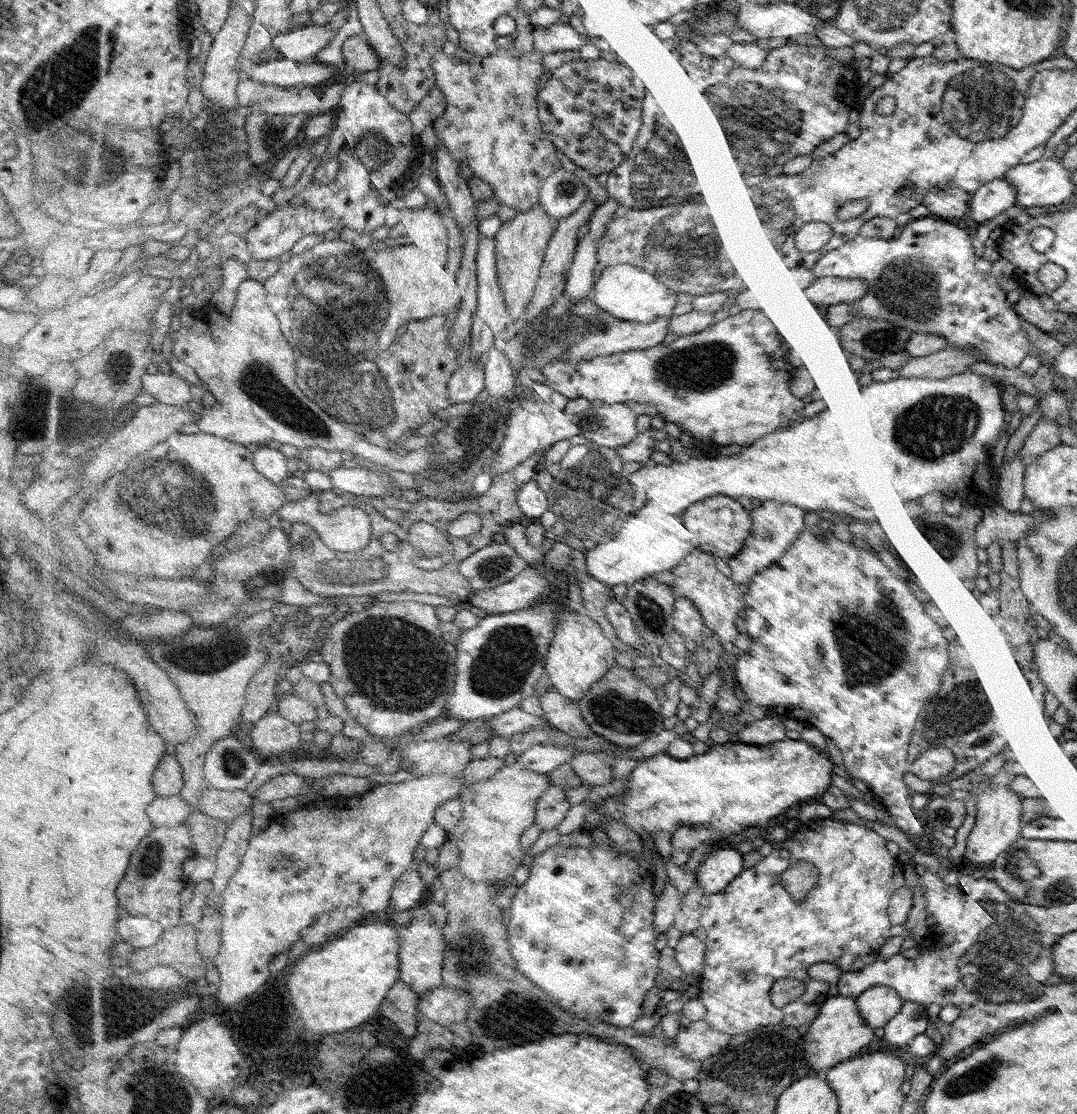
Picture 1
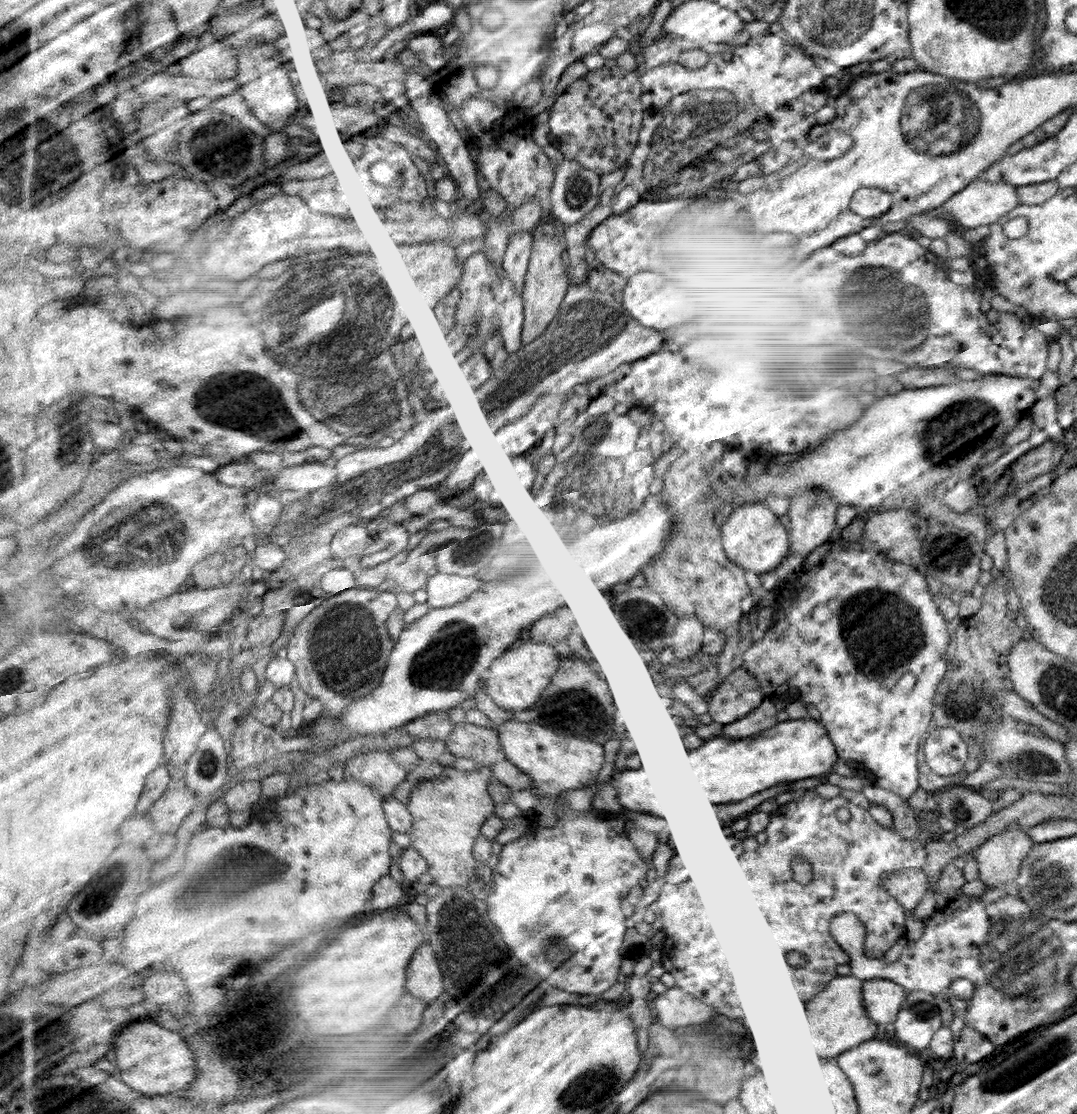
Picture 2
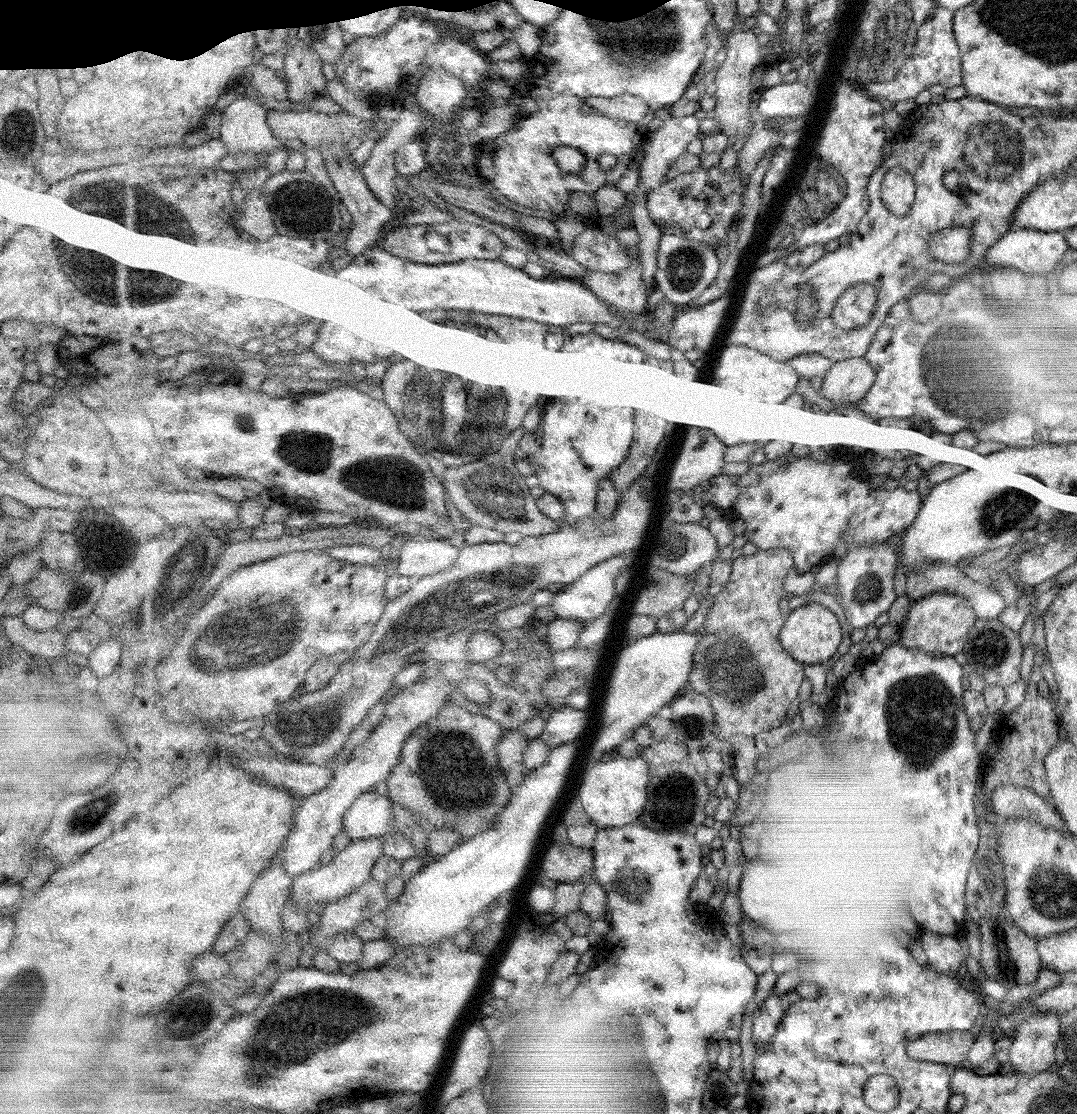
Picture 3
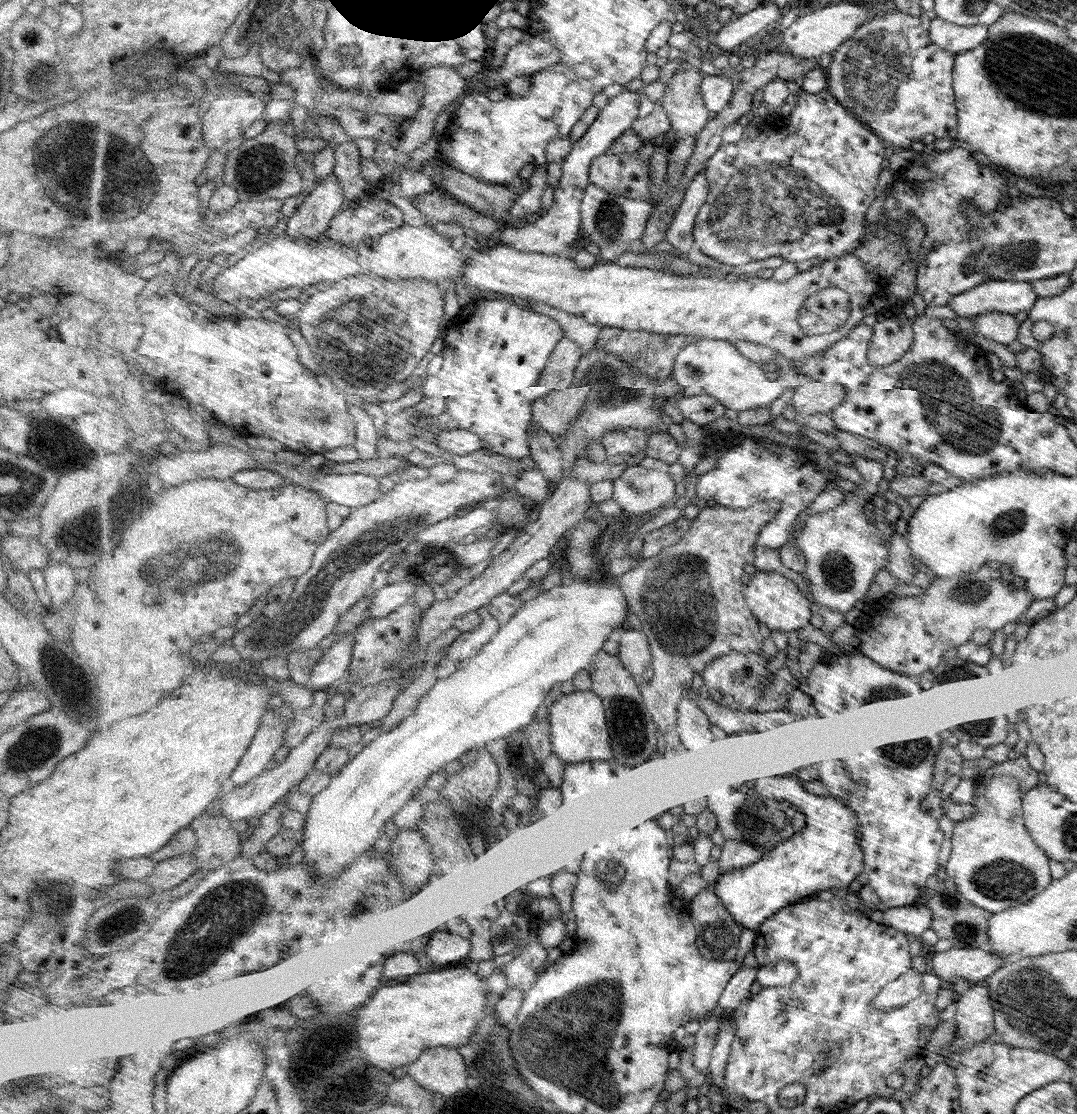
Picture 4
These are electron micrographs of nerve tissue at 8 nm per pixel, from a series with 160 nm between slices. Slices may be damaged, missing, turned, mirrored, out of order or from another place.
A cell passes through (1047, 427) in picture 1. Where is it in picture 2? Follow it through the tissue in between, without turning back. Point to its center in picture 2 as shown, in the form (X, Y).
(1034, 461)

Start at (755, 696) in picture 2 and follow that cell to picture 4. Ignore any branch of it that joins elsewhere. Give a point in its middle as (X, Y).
(829, 853)

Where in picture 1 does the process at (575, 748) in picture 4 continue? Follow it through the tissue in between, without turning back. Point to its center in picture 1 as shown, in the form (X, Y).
(584, 649)

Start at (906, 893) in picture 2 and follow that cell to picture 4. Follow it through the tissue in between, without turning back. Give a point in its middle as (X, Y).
(908, 986)

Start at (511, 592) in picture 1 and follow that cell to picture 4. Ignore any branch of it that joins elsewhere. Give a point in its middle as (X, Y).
(471, 643)

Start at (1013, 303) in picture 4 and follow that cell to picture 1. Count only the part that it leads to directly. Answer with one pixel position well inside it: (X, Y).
(1042, 183)

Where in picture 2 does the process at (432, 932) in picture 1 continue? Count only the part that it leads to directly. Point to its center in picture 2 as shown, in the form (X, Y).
(426, 979)

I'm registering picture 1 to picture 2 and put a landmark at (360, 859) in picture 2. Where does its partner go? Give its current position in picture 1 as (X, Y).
(386, 861)

